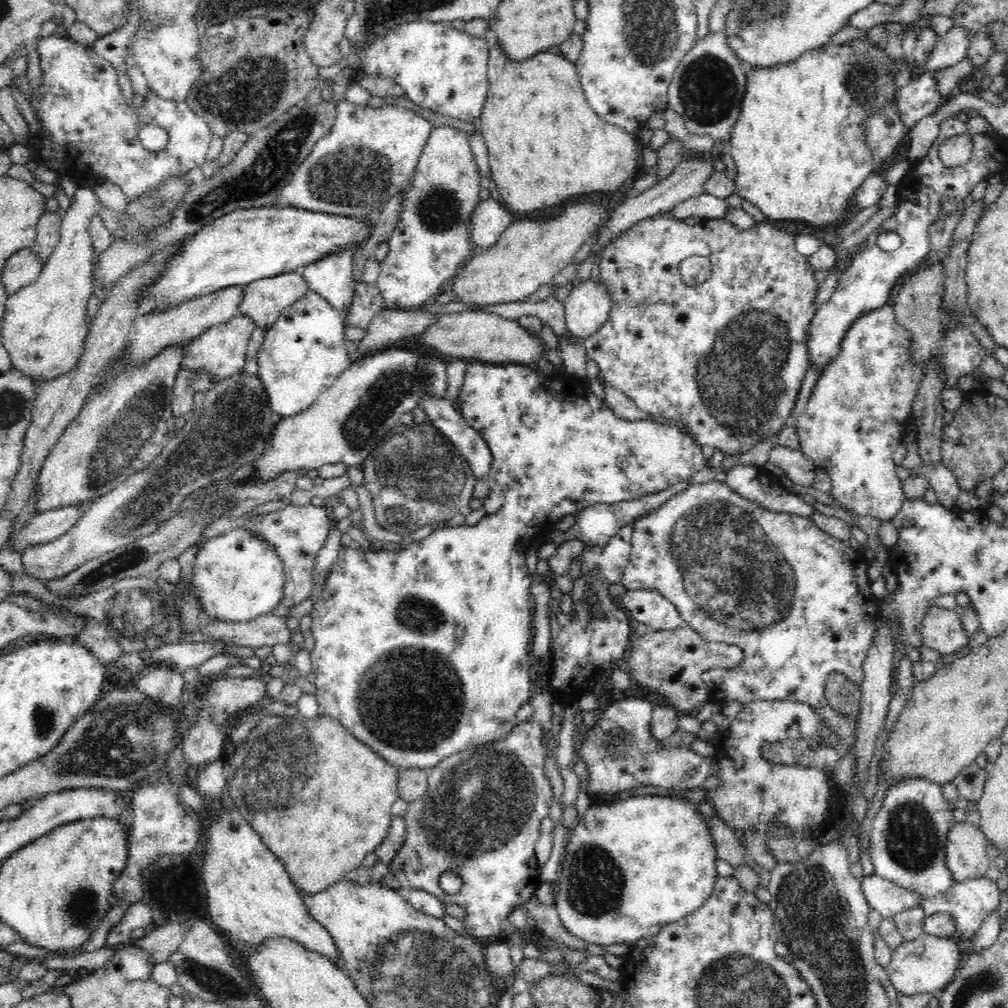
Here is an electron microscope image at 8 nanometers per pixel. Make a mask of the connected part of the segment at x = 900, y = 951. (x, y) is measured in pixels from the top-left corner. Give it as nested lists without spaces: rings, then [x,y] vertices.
[[[923,933],[919,938],[905,941],[893,951],[892,961],[885,969],[890,983],[899,995],[914,996],[917,994],[942,992],[956,976],[962,964],[962,953],[958,942],[950,937],[934,937]]]

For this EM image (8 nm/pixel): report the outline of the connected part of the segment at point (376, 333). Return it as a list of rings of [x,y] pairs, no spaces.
[[[385,308],[372,319],[366,329],[366,334],[353,355],[354,361],[364,360],[382,348],[396,346],[406,338],[419,337],[439,316],[440,314],[431,314],[425,310]]]

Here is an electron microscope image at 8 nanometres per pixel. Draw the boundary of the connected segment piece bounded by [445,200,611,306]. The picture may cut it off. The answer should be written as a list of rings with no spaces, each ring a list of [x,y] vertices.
[[[581,200],[577,204],[567,204],[564,210],[553,218],[518,220],[498,238],[494,246],[473,253],[445,290],[452,290],[458,302],[469,304],[469,306],[494,306],[494,304],[506,304],[506,302],[526,301],[531,294],[534,294],[543,284],[550,283],[562,268],[572,262],[576,252],[582,248],[582,244],[590,237],[605,212],[609,210],[611,209],[605,210],[602,204]]]

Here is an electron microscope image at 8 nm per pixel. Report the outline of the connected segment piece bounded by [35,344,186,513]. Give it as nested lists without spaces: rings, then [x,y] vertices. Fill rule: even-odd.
[[[174,344],[137,366],[127,362],[127,345],[122,346],[93,382],[92,391],[78,416],[70,422],[57,446],[50,450],[35,486],[38,513],[96,501],[115,490],[130,476],[147,468],[162,453],[162,449],[177,436],[171,400],[185,350],[183,344]]]

